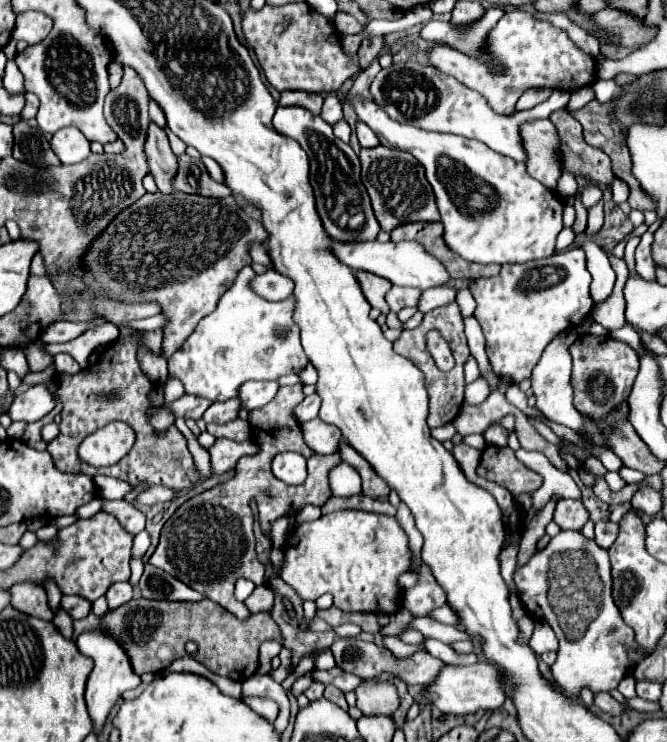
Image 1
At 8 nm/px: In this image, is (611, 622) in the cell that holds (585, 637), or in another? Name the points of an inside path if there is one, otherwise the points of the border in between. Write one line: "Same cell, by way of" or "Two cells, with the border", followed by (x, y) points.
Same cell, by way of (598, 628)

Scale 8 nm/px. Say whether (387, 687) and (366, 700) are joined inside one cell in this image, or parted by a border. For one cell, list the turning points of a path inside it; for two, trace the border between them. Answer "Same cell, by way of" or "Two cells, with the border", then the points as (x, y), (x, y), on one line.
Same cell, by way of (376, 696)

